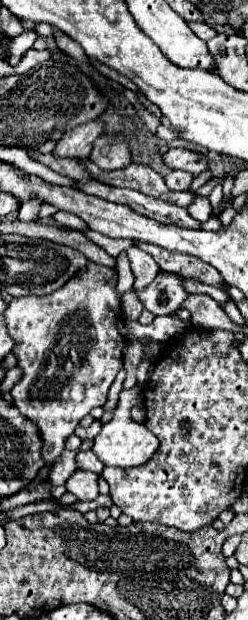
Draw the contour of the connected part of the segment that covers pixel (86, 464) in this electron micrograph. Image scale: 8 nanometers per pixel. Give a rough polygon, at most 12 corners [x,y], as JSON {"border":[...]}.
{"border":[[92,450],[76,456],[80,470],[92,470],[102,474],[104,464]]}

